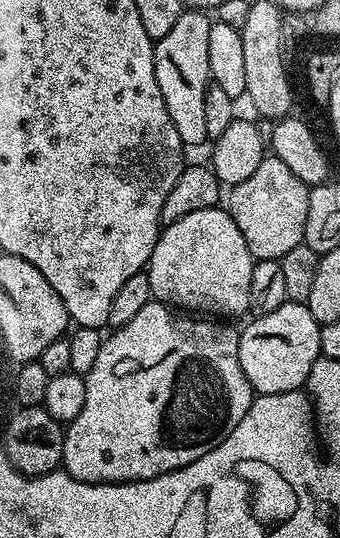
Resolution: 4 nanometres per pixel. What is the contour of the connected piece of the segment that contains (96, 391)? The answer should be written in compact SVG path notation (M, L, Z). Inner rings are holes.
M152 300L129 320L129 324L112 329L103 340L101 353L97 356L93 368L86 374L87 387L85 388L85 408L66 427L63 436L63 465L69 476L73 476L82 482L144 482L150 478L156 478L162 474L173 472L182 466L193 464L205 452L217 448L237 424L249 412L253 401L253 391L249 380L245 380L245 372L241 372L241 360L239 359L239 330L236 327L226 326L223 320L208 320L203 316L184 316L176 312L172 307Z

